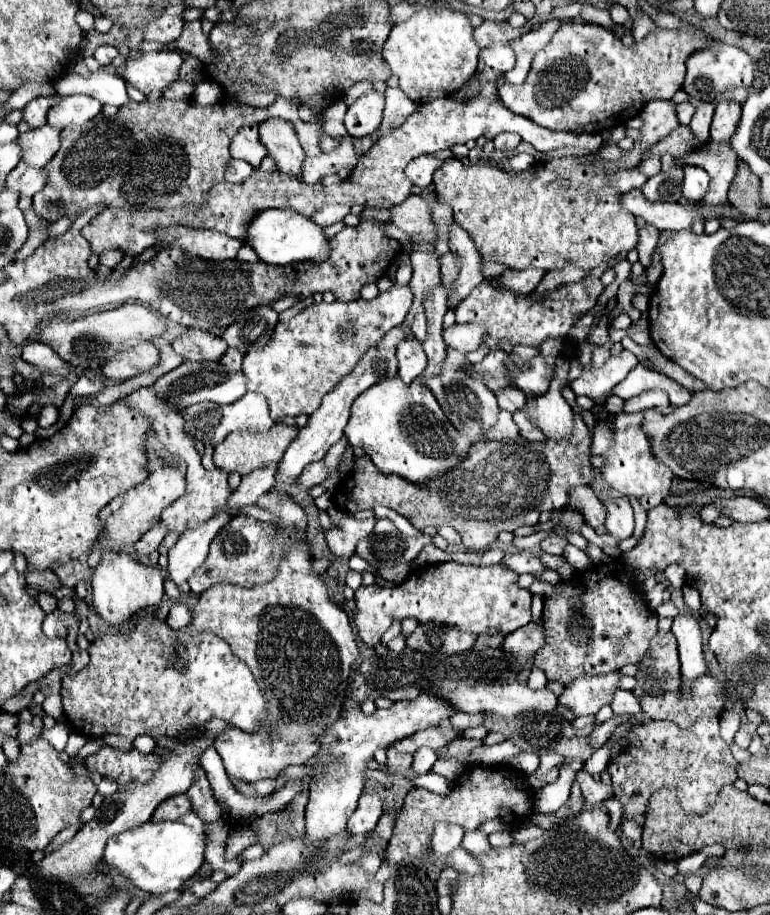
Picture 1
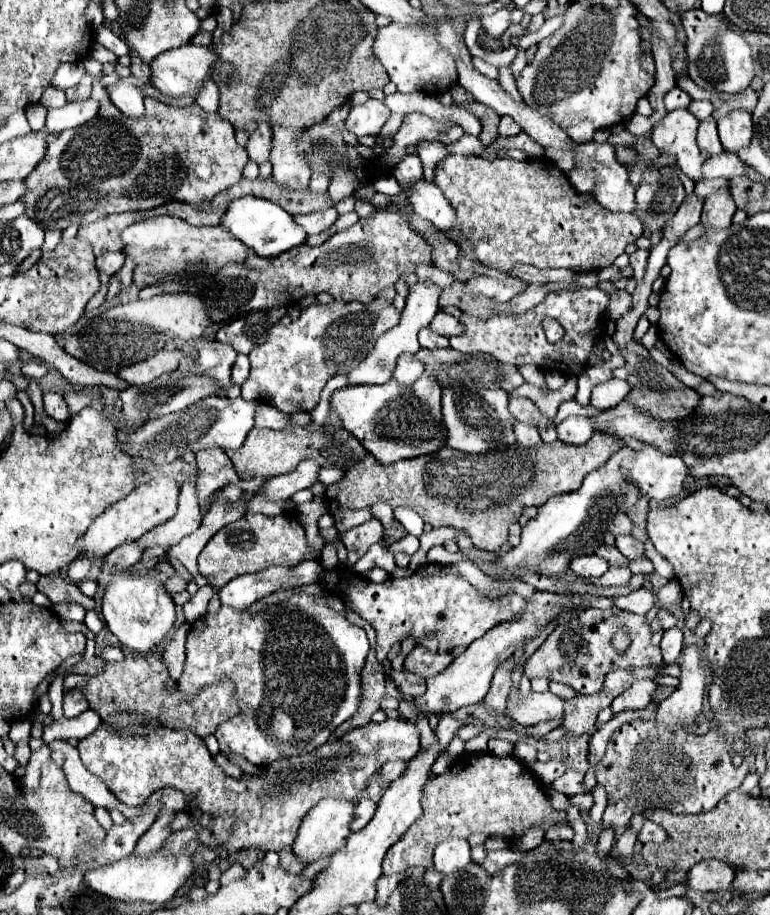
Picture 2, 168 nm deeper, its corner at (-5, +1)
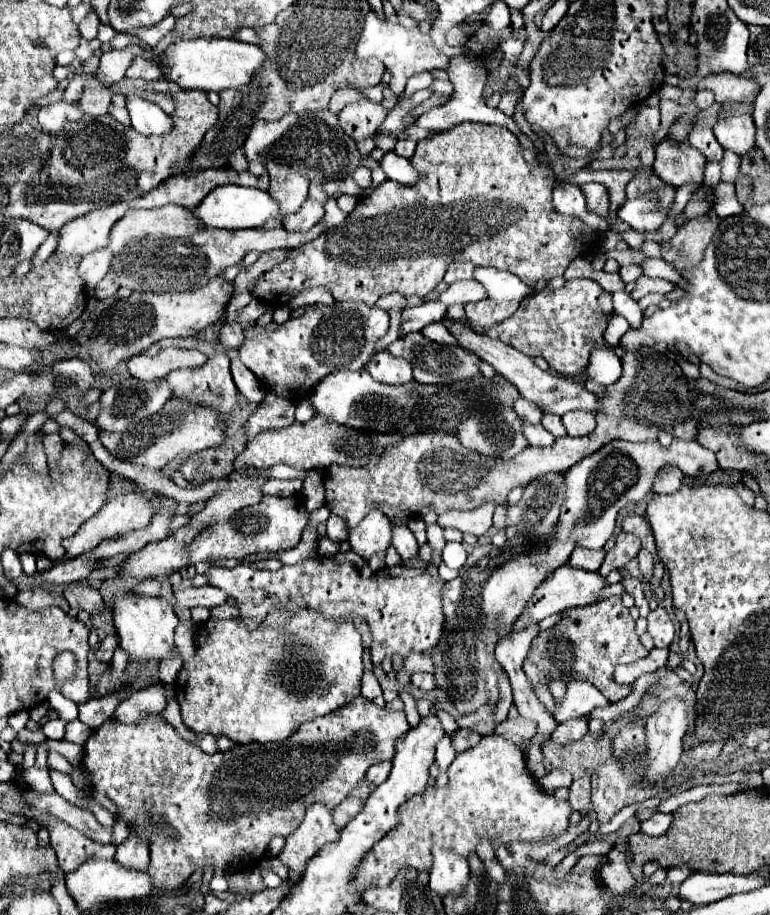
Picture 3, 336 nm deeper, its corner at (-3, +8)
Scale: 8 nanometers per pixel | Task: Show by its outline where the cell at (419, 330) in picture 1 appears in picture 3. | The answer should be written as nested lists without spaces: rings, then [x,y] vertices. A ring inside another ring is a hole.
[[[431,323],[431,325],[425,327],[421,333],[423,333],[427,339],[435,341],[435,343],[441,343],[441,345],[457,345],[455,337],[453,337],[441,323]]]

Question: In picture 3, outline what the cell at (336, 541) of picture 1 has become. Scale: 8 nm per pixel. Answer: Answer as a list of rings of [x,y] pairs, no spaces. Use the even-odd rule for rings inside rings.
[[[373,509],[357,527],[349,531],[349,545],[357,555],[369,561],[375,553],[389,549],[391,529],[393,523],[379,509]]]

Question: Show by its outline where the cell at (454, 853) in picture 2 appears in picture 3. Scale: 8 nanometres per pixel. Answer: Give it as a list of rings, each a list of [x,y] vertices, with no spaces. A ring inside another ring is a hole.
[[[433,849],[433,869],[429,889],[437,895],[459,897],[469,881],[469,865],[465,857],[447,849]]]

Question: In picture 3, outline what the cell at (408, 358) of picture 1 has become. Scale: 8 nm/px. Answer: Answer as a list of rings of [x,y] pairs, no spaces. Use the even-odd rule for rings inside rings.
[[[387,351],[375,353],[365,369],[379,383],[407,385],[407,383],[413,381],[411,363],[407,359],[403,359],[403,357],[395,357],[391,353],[387,353]]]

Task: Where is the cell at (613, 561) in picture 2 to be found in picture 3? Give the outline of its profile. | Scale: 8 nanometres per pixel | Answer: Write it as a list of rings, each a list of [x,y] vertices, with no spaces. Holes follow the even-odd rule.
[[[619,533],[615,539],[615,547],[611,551],[607,551],[603,565],[599,567],[599,573],[605,577],[609,575],[613,569],[623,569],[641,549],[641,541],[635,535],[629,533]]]

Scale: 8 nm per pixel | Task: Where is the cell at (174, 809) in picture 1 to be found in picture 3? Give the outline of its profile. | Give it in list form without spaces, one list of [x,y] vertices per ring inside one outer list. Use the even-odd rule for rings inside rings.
[[[129,837],[117,847],[117,853],[113,857],[117,863],[121,863],[127,869],[135,871],[147,871],[149,865],[149,847],[145,841],[137,837]]]

